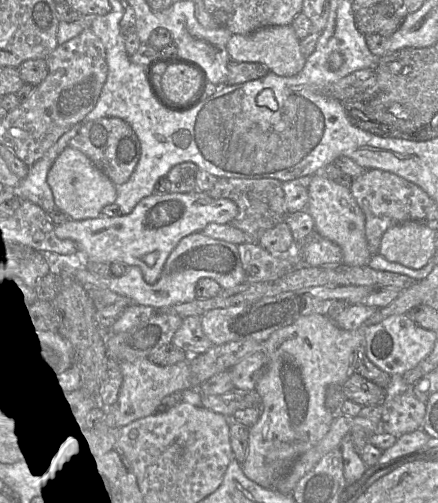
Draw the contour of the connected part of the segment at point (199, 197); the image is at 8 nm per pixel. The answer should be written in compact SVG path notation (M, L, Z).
M196 189L190 193L151 194L138 202L128 215L97 217L79 221L66 220L55 226L53 233L59 239L70 239L76 243L84 267L87 262L122 263L126 266L137 266L140 268L144 280L148 284L154 284L161 275L167 257L182 238L192 233L201 232L210 223L230 223L237 213L238 208L232 200L214 199L207 192L200 192Z

